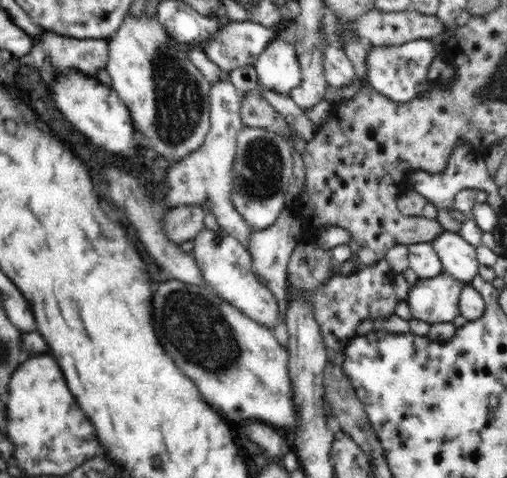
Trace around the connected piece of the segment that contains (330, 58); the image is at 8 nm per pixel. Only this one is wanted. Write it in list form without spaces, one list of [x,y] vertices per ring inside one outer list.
[[[326,45],[322,55],[326,79],[330,86],[340,88],[357,79],[348,55],[335,45]]]

